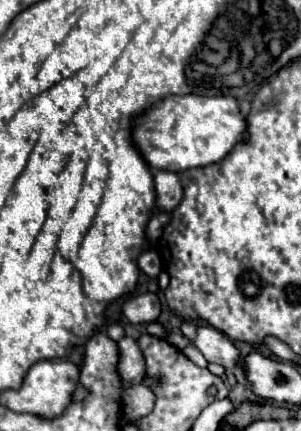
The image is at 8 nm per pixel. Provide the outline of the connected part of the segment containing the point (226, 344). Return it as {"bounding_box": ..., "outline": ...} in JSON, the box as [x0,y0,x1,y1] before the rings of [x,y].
{"bounding_box":[193,325,241,369],"outline":[[[209,325],[197,329],[197,339],[193,341],[193,345],[205,355],[209,363],[219,363],[225,369],[233,369],[241,363],[241,353],[233,345],[233,341],[225,333]]]}

